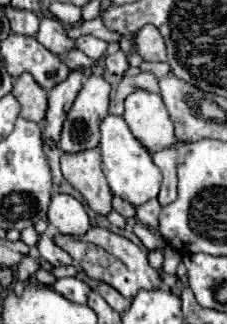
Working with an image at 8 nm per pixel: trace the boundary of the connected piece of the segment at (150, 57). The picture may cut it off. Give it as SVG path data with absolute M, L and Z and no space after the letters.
M145 26L139 30L139 34L133 38L135 52L145 62L165 62L165 42L155 26Z

